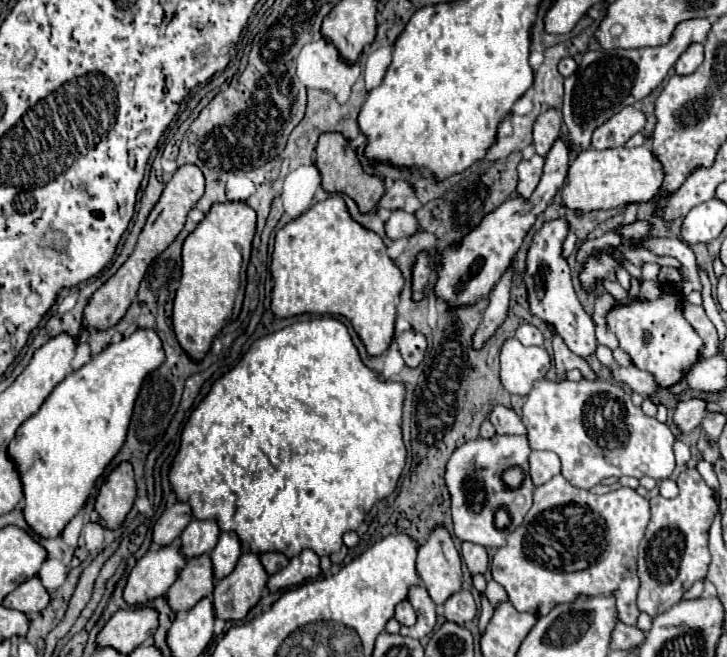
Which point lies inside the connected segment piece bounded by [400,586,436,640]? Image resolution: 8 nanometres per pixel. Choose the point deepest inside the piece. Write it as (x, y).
(426, 609)

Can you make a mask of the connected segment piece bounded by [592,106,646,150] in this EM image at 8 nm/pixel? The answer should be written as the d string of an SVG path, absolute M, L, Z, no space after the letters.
M634 106L624 108L620 114L610 118L604 126L596 128L592 136L592 146L596 150L624 146L636 132L640 132L646 124L646 114Z

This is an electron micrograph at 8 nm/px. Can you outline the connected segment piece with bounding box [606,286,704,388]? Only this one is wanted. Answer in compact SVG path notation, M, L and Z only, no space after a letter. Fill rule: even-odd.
M674 286L662 292L658 300L632 300L630 304L614 306L606 316L608 330L616 334L620 348L632 358L632 364L640 370L652 372L660 388L670 388L678 384L700 360L704 348L704 340L684 318L682 308L682 292ZM646 334L650 334L648 340Z

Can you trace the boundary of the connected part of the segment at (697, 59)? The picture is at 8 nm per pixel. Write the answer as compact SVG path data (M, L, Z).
M692 44L676 62L674 70L676 74L692 74L704 60L704 46L702 44Z

